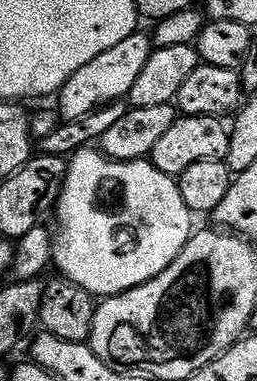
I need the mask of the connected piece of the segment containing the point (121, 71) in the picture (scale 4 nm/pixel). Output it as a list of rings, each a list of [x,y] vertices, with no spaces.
[[[137,31],[125,39],[125,43],[117,43],[117,47],[109,47],[109,51],[97,55],[90,63],[85,63],[77,75],[66,81],[57,94],[57,109],[63,121],[81,119],[81,115],[89,115],[89,111],[99,109],[102,105],[110,105],[113,101],[124,100],[130,94],[137,75],[145,63],[149,63],[149,55],[153,51],[153,41],[143,31]]]

